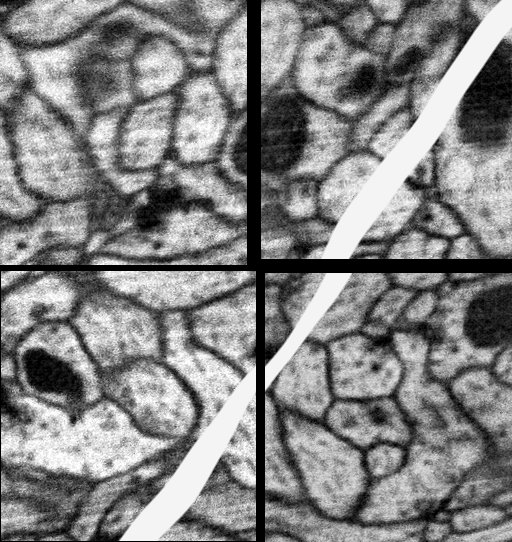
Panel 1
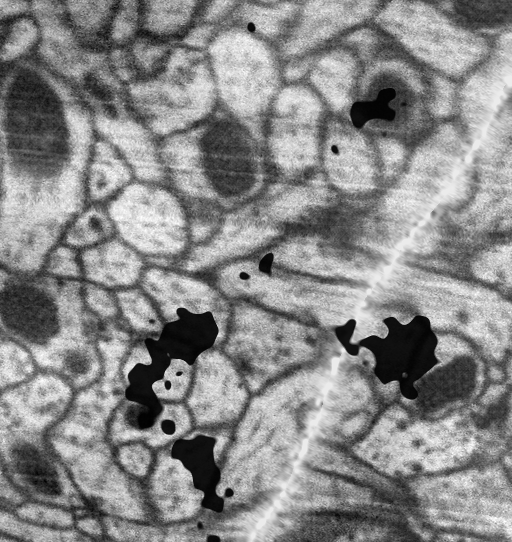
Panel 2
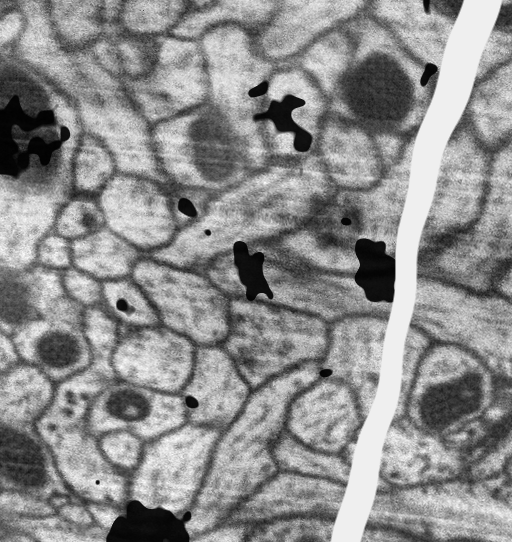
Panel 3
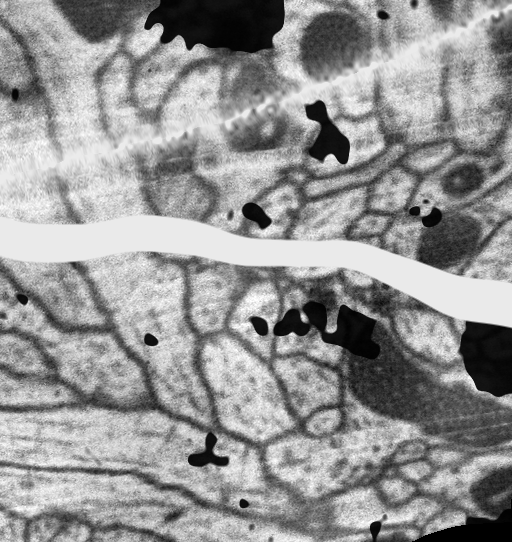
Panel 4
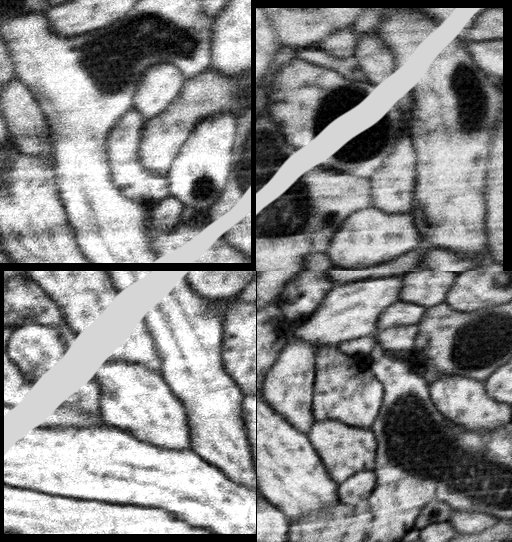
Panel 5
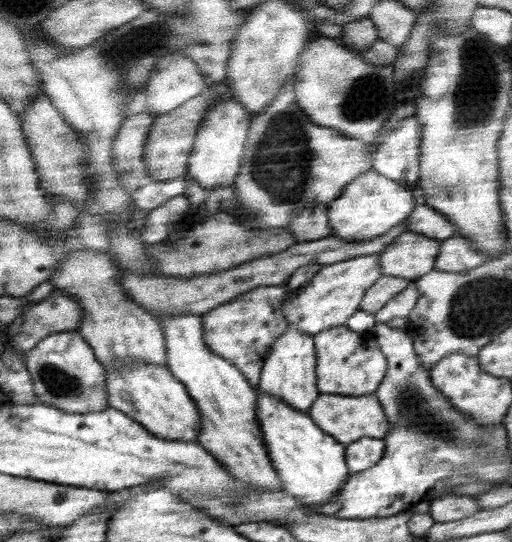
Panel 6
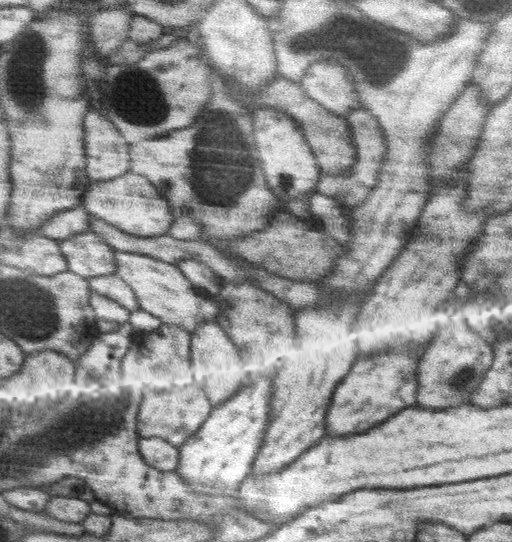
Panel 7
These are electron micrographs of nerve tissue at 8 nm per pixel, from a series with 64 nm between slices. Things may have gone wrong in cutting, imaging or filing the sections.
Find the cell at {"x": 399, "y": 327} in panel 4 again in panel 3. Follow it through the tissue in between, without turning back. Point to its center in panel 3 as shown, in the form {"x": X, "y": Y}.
{"x": 4, "y": 414}

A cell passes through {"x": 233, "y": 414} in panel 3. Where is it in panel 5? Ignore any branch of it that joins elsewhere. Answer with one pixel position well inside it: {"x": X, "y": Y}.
{"x": 287, "y": 387}

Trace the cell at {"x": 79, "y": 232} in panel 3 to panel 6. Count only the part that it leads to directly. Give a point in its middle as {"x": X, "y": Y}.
{"x": 423, "y": 221}

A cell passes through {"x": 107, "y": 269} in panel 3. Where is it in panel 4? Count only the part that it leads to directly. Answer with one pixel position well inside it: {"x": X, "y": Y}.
{"x": 389, "y": 191}

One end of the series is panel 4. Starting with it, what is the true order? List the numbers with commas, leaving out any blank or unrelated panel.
4, 5, 7, 6, 1, 2, 3

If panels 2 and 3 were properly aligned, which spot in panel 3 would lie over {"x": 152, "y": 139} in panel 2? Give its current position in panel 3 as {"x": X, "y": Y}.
{"x": 137, "y": 127}

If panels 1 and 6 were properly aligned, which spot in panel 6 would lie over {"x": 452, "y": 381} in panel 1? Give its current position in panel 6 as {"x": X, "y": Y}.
{"x": 435, "y": 373}

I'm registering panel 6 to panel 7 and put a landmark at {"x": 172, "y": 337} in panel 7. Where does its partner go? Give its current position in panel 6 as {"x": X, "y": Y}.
{"x": 332, "y": 336}

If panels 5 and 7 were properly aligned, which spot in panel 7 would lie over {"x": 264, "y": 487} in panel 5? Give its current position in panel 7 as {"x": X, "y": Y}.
{"x": 258, "y": 454}

